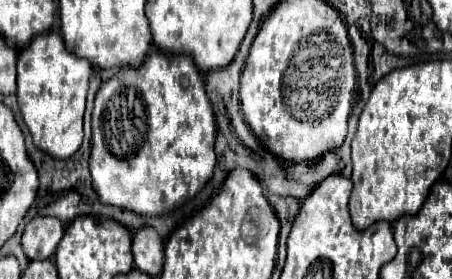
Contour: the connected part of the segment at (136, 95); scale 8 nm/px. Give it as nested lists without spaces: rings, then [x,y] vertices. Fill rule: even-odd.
[[[152,52],[138,70],[118,70],[96,94],[90,150],[92,186],[104,204],[144,216],[166,214],[194,198],[212,178],[214,138],[214,110],[192,58]]]

